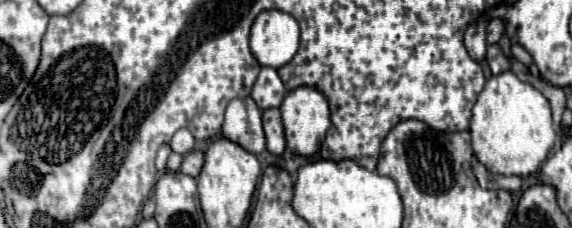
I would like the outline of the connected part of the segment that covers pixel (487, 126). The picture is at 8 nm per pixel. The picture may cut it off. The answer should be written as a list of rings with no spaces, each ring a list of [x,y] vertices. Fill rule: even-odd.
[[[512,71],[494,75],[486,81],[472,109],[470,135],[476,159],[490,173],[528,177],[540,167],[556,143],[550,101],[532,85],[522,83]]]

